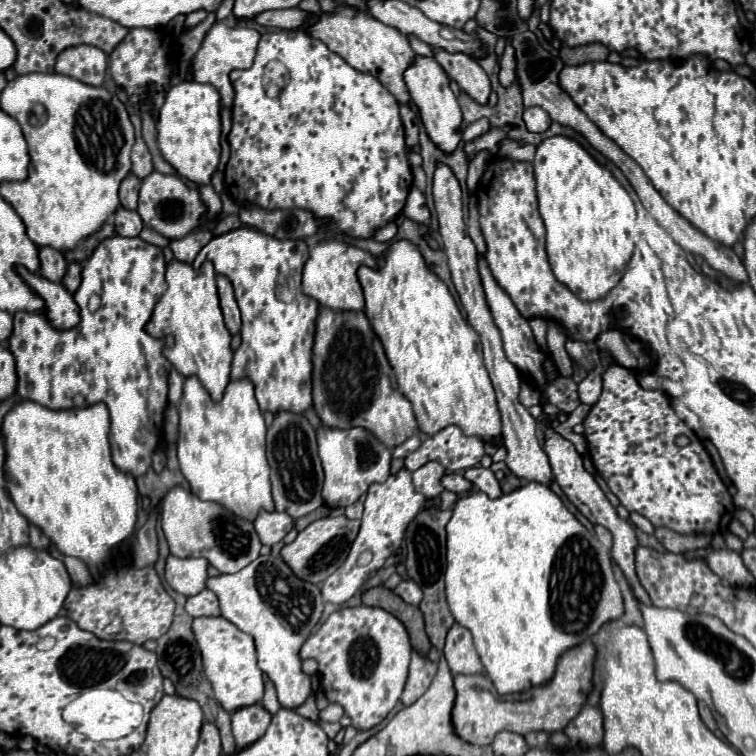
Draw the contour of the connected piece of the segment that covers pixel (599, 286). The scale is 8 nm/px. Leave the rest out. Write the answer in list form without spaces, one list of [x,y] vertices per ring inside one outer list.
[[[564,135],[548,137],[538,145],[534,177],[546,225],[546,251],[556,279],[584,301],[608,295],[634,251],[636,209],[632,197],[578,141]]]

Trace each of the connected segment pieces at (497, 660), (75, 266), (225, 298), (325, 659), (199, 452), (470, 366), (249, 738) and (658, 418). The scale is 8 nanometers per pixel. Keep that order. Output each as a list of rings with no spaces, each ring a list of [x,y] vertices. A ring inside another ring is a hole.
[[[526,483],[520,489],[502,495],[500,499],[490,499],[486,493],[470,493],[464,495],[456,505],[454,505],[454,513],[450,523],[446,525],[448,531],[448,567],[446,567],[446,597],[448,597],[448,605],[450,611],[456,619],[458,625],[466,627],[472,637],[474,637],[474,645],[476,651],[482,659],[482,665],[486,669],[486,675],[492,679],[496,691],[500,695],[512,695],[512,693],[520,693],[530,689],[532,685],[544,685],[554,677],[556,671],[556,663],[558,659],[572,647],[580,645],[584,641],[584,637],[594,637],[600,627],[604,623],[616,621],[624,615],[624,601],[622,601],[622,593],[620,587],[614,579],[614,571],[612,571],[612,561],[610,555],[606,551],[606,547],[596,539],[594,531],[588,531],[560,501],[560,497],[556,493],[550,491],[550,487],[542,485],[542,483]]]
[[[70,263],[70,265],[68,265],[68,273],[66,273],[62,285],[64,285],[70,293],[74,293],[74,291],[80,287],[80,283],[82,283],[82,265],[80,265],[80,263]]]
[[[218,275],[218,277],[216,277],[216,283],[218,283],[220,307],[222,307],[222,313],[224,313],[226,327],[228,327],[228,331],[234,335],[234,333],[238,333],[240,327],[242,327],[242,317],[240,317],[240,307],[238,307],[236,297],[234,297],[232,283],[230,283],[228,277],[224,277],[224,275]]]
[[[346,607],[340,611],[334,611],[326,623],[308,637],[308,641],[300,649],[302,659],[316,659],[318,669],[322,673],[322,685],[324,695],[330,703],[338,703],[344,707],[344,713],[352,719],[352,727],[358,731],[368,731],[376,725],[380,725],[386,715],[394,709],[394,705],[400,701],[400,695],[406,685],[408,677],[408,665],[410,665],[410,639],[404,629],[404,625],[390,613],[384,613],[384,609],[376,607]]]
[[[188,377],[184,381],[184,395],[182,395],[182,401],[180,401],[180,435],[178,435],[178,461],[180,461],[180,471],[182,475],[188,479],[190,483],[190,491],[194,495],[198,495],[202,501],[214,501],[218,505],[222,505],[224,509],[228,509],[232,515],[240,517],[240,519],[246,519],[246,521],[254,521],[260,513],[260,509],[264,511],[274,511],[274,499],[272,499],[272,483],[270,483],[270,465],[268,465],[268,459],[266,459],[266,423],[264,423],[264,417],[262,417],[262,411],[258,407],[258,401],[256,401],[256,395],[254,395],[254,385],[252,381],[244,379],[244,381],[230,381],[228,387],[226,387],[226,395],[222,397],[220,403],[214,403],[208,395],[208,391],[200,385],[200,381],[196,377]]]
[[[396,241],[386,251],[382,269],[374,271],[368,267],[358,269],[358,277],[366,299],[366,317],[380,337],[386,357],[396,373],[402,395],[412,403],[418,427],[426,435],[436,435],[448,425],[456,425],[468,437],[480,437],[484,443],[494,447],[502,445],[502,421],[496,405],[496,395],[488,371],[482,361],[480,337],[464,321],[448,287],[426,267],[420,251],[408,241]]]
[[[252,705],[248,709],[240,709],[240,713],[232,715],[232,735],[236,739],[236,751],[246,749],[256,743],[270,725],[270,713],[262,705]]]
[[[618,363],[608,365],[602,375],[604,391],[582,423],[596,471],[628,511],[644,515],[654,527],[668,527],[676,533],[724,531],[736,507],[710,455],[696,433],[674,413],[666,391],[642,389],[636,373]],[[678,435],[686,435],[690,443],[678,447],[674,443]]]

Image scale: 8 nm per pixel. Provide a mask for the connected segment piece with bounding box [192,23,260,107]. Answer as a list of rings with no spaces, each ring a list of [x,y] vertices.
[[[214,23],[206,33],[206,39],[198,53],[194,55],[194,81],[214,85],[222,97],[224,107],[232,107],[234,103],[234,87],[230,83],[230,73],[234,69],[250,69],[254,63],[256,47],[260,41],[260,33],[250,27],[230,27],[226,23]]]

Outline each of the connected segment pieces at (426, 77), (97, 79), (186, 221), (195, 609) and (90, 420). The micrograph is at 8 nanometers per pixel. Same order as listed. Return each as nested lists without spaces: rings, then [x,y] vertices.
[[[416,57],[414,65],[410,65],[406,71],[404,71],[404,81],[408,85],[408,91],[412,95],[412,101],[414,105],[418,107],[420,111],[420,117],[422,117],[422,123],[426,127],[426,133],[430,137],[430,141],[440,149],[444,151],[446,155],[454,153],[458,143],[462,141],[460,137],[460,127],[462,127],[462,111],[460,111],[460,105],[456,101],[456,95],[452,93],[450,89],[450,79],[448,75],[444,73],[444,69],[438,65],[436,59],[428,59],[428,57]]]
[[[94,45],[68,47],[56,59],[56,73],[70,75],[86,85],[100,87],[106,77],[106,53]]]
[[[152,171],[142,181],[138,213],[146,227],[158,231],[160,235],[164,235],[168,239],[182,239],[198,225],[200,217],[206,213],[206,205],[200,197],[198,189],[188,187],[178,175],[162,175],[158,171]]]
[[[204,589],[202,593],[186,601],[186,611],[192,617],[220,617],[218,597],[210,589]]]
[[[22,401],[14,405],[4,417],[4,441],[6,441],[6,481],[8,493],[24,517],[38,525],[44,535],[58,547],[62,555],[82,559],[92,575],[110,559],[114,547],[132,535],[138,521],[138,487],[130,473],[114,467],[110,459],[110,415],[104,403],[96,403],[84,409],[54,411],[34,401]]]

